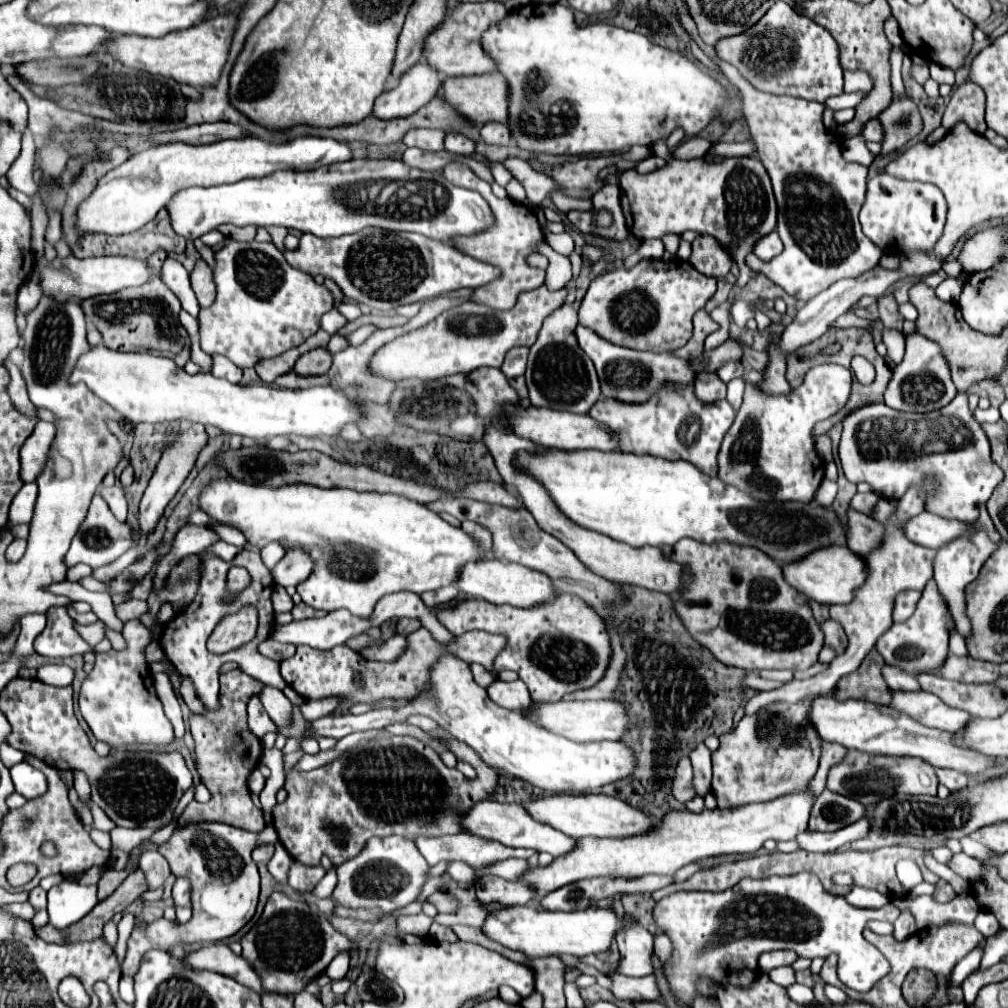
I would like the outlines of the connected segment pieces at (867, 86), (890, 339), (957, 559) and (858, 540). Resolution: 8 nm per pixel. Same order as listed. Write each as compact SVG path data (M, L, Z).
M844 71L844 93L868 93L872 89L872 79L868 79L866 73L852 73Z
M884 329L882 341L888 347L888 357L894 363L900 363L902 357L904 357L904 335L900 331L896 331L896 329Z
M976 521L976 529L980 533L974 533L974 535L968 535L964 539L958 539L958 541L952 541L948 545L944 545L942 549L938 549L938 555L936 555L936 561L934 561L934 577L936 577L936 583L938 583L938 589L940 593L946 597L948 601L948 607L952 611L952 617L954 617L954 623L956 623L956 629L958 633L966 639L970 635L970 619L966 617L966 595L964 595L964 589L968 583L972 583L980 571L980 567L984 565L984 561L990 557L990 553L993 553L998 544L993 543L988 535L984 533L984 527Z
M848 509L848 549L852 549L856 555L868 555L878 543L882 543L884 537L884 527L876 521L870 519L864 513L858 513L854 509Z

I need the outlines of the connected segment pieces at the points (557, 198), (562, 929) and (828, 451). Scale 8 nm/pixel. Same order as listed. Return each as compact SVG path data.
M557 192L557 195L552 195L552 201L555 207L564 213L570 210L592 211L590 199L574 199Z
M512 905L498 911L488 913L482 931L488 935L488 939L502 943L504 947L512 951L524 953L528 959L536 957L550 957L550 955L576 955L584 957L590 953L602 953L608 951L612 939L620 929L628 925L626 917L616 917L610 909L586 909L586 911L572 911L572 913L560 913L560 911L542 911L528 905Z
M820 435L820 437L814 439L814 443L816 443L818 455L820 455L826 463L830 463L830 461L832 461L832 445L830 445L830 437L828 437L828 435Z

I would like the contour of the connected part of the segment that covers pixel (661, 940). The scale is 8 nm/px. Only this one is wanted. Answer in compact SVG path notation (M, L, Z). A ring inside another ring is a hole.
M664 933L656 935L656 939L654 939L654 955L660 961L668 961L670 955L672 955L672 943L670 943L670 939Z

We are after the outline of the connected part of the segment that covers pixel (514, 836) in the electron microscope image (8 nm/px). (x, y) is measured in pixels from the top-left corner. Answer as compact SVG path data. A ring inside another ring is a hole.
M486 799L478 801L460 819L460 829L464 829L464 833L500 841L510 847L530 847L530 849L536 849L538 853L546 851L554 857L560 857L572 851L572 847L576 847L576 839L570 839L562 831L556 831L544 823L538 823L516 803L498 803L498 801L486 801Z

